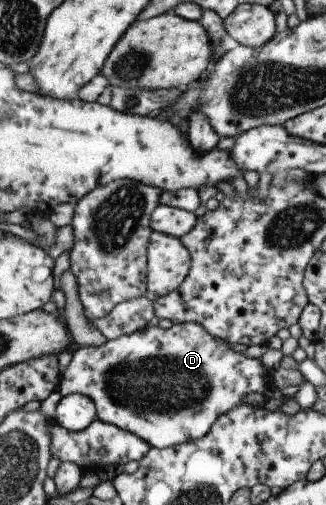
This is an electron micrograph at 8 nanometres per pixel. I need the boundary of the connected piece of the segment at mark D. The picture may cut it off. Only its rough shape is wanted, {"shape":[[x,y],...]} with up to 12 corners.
{"shape":[[200,324],[74,347],[61,397],[164,449],[204,437],[258,359]]}

